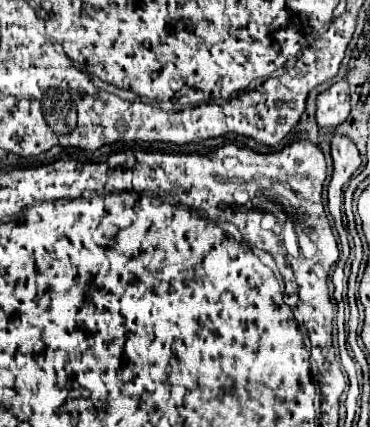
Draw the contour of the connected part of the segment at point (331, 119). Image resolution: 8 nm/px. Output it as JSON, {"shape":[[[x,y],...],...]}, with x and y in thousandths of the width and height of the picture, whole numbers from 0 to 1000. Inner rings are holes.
{"shape":[[[932,187],[905,192],[889,211],[857,225],[851,281],[862,300],[905,304],[943,272],[943,201]]]}

